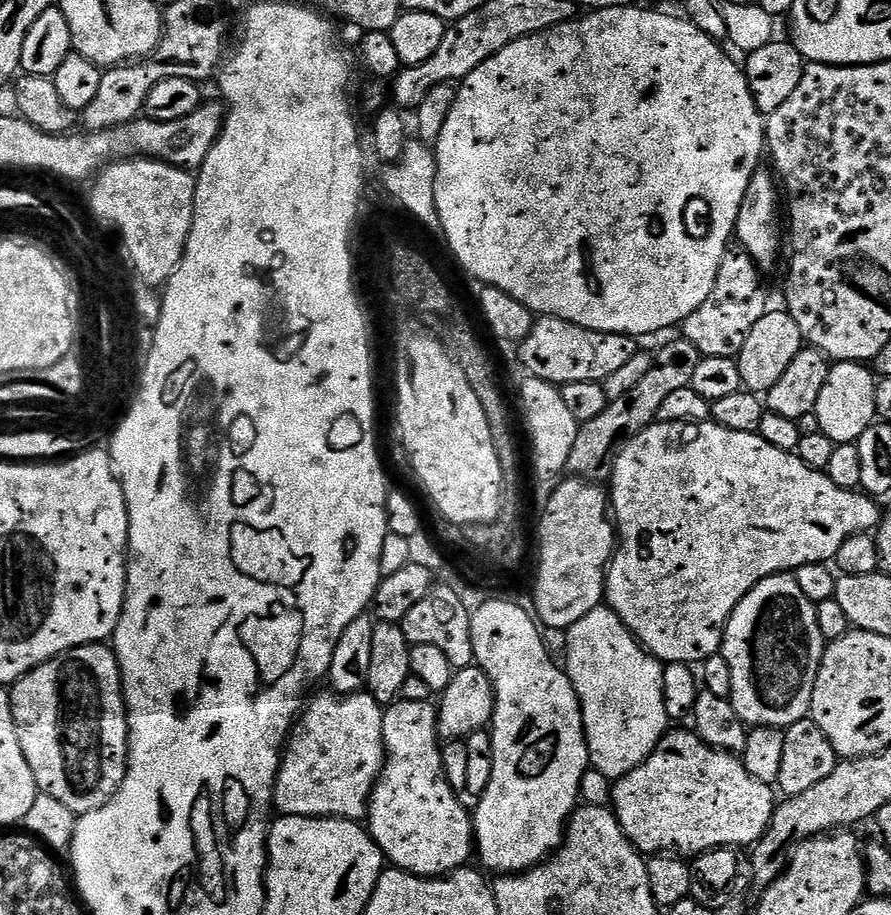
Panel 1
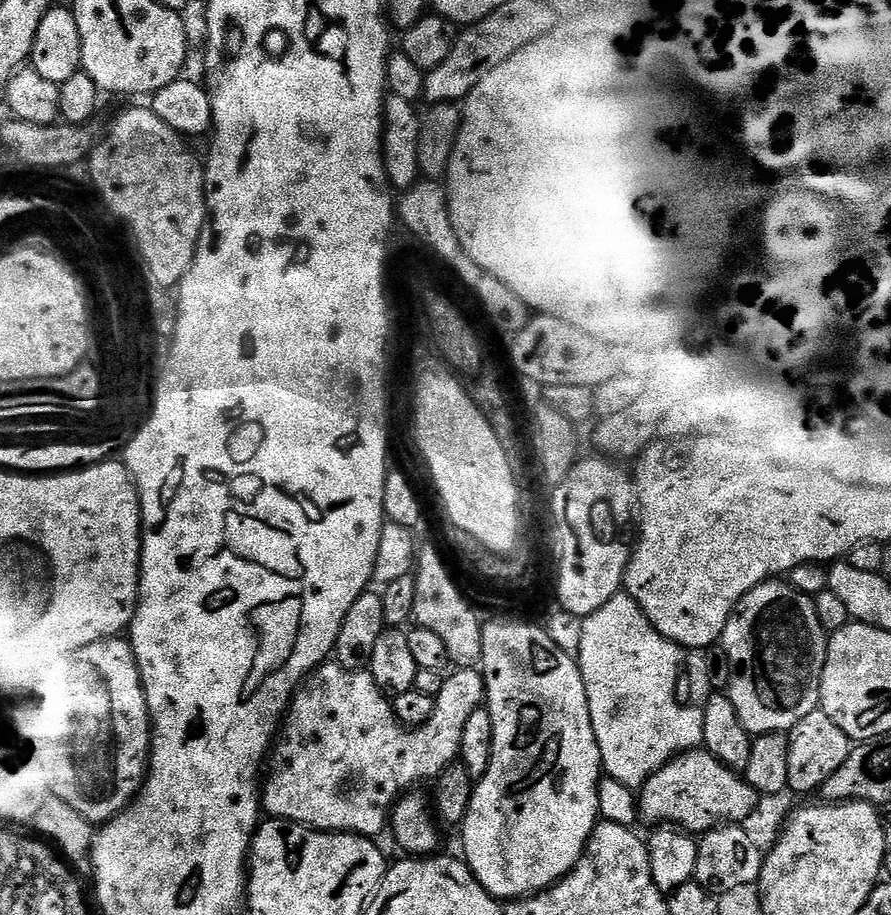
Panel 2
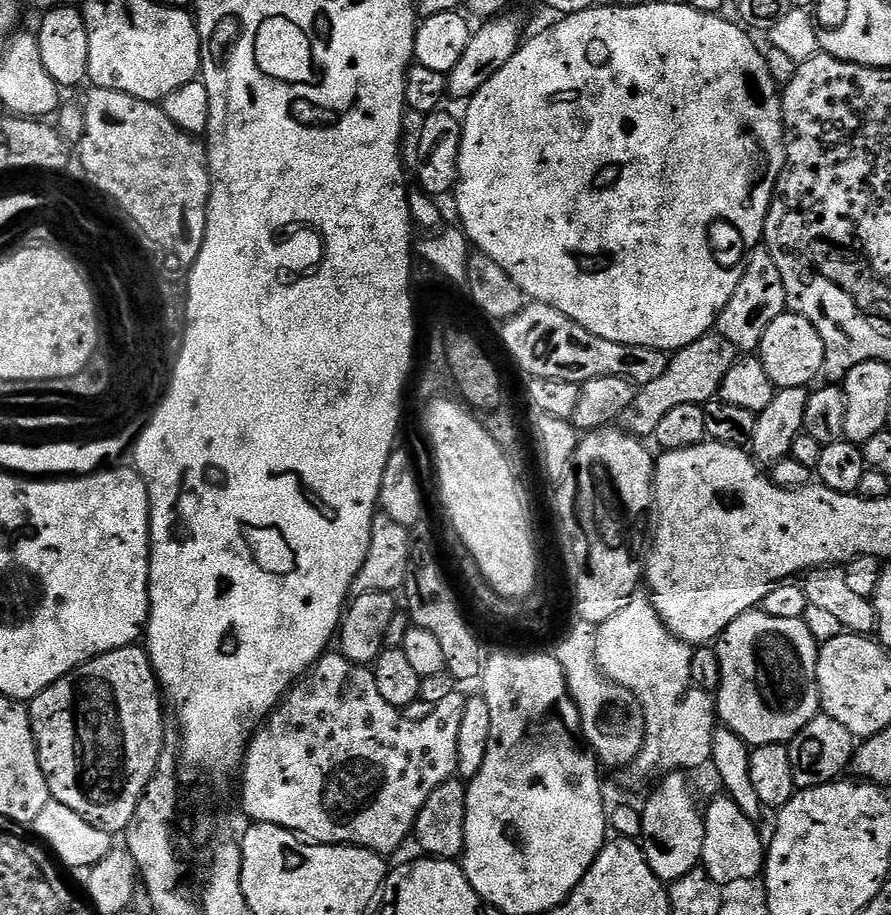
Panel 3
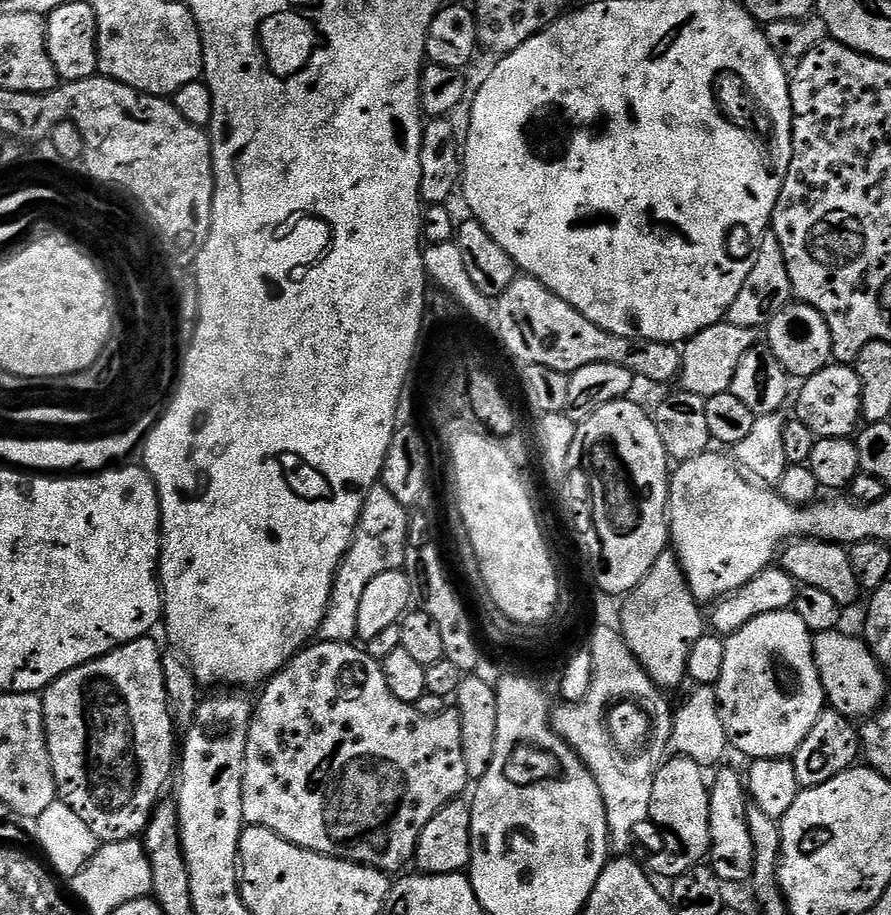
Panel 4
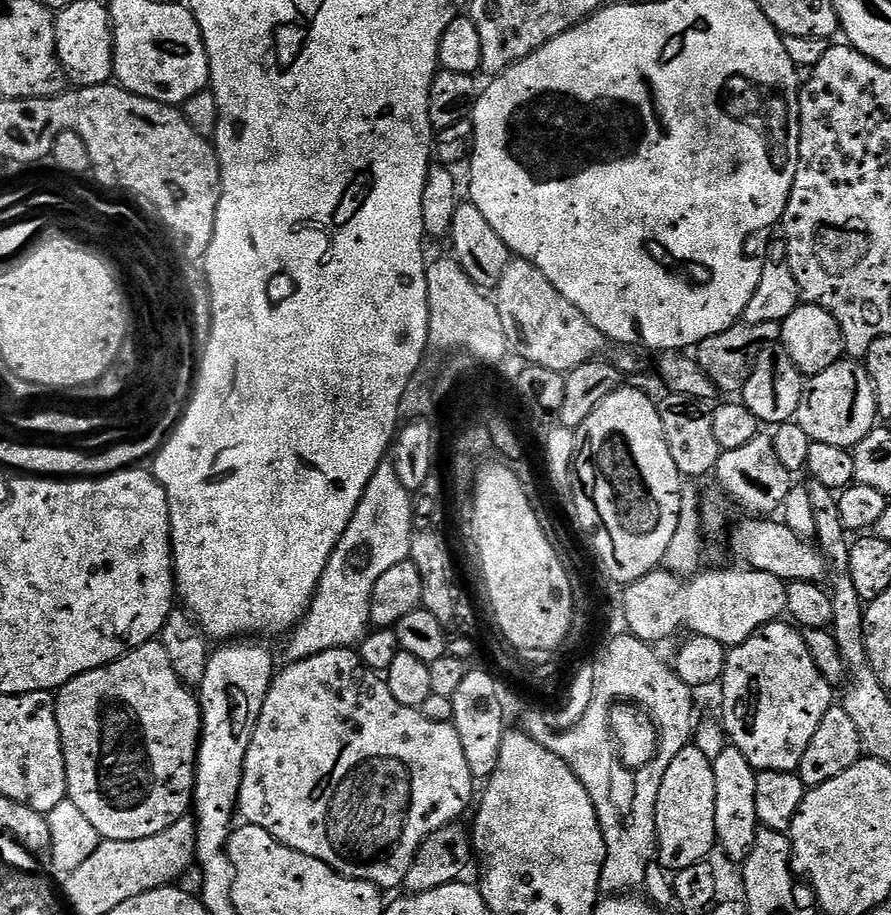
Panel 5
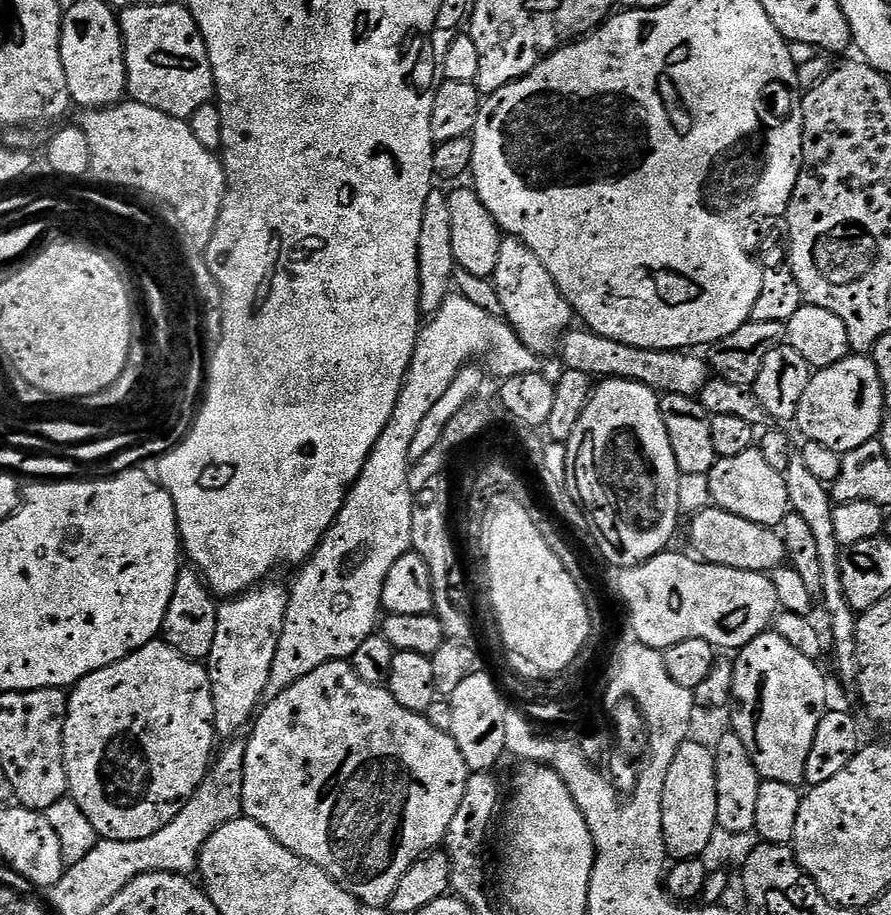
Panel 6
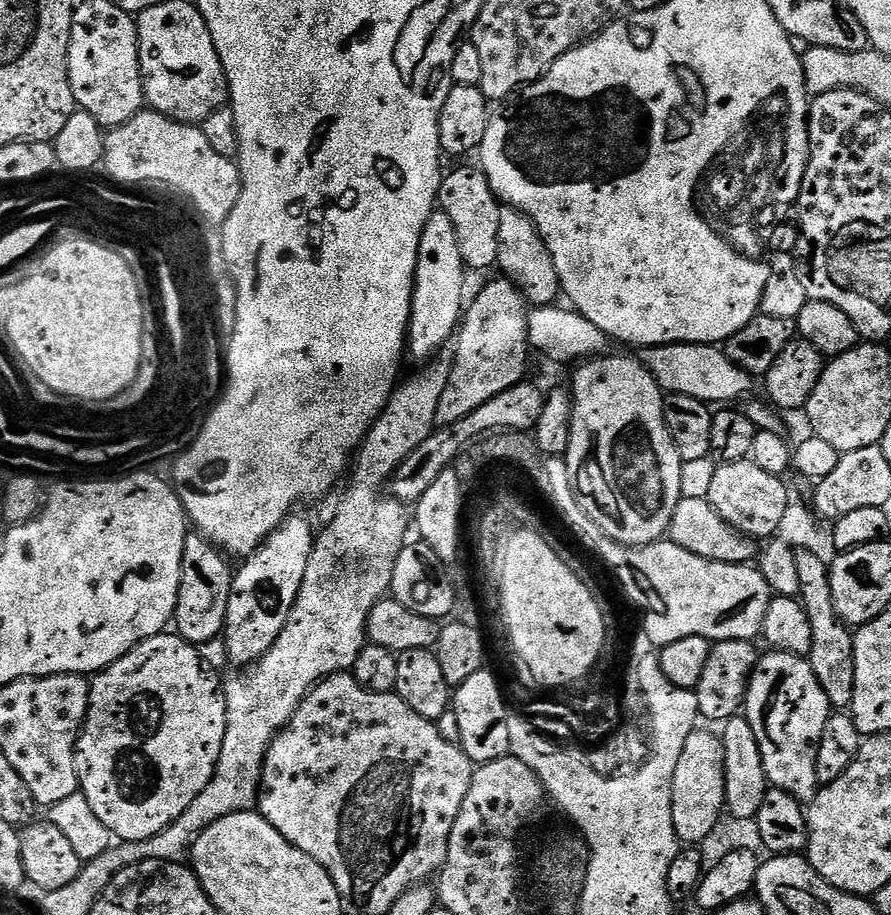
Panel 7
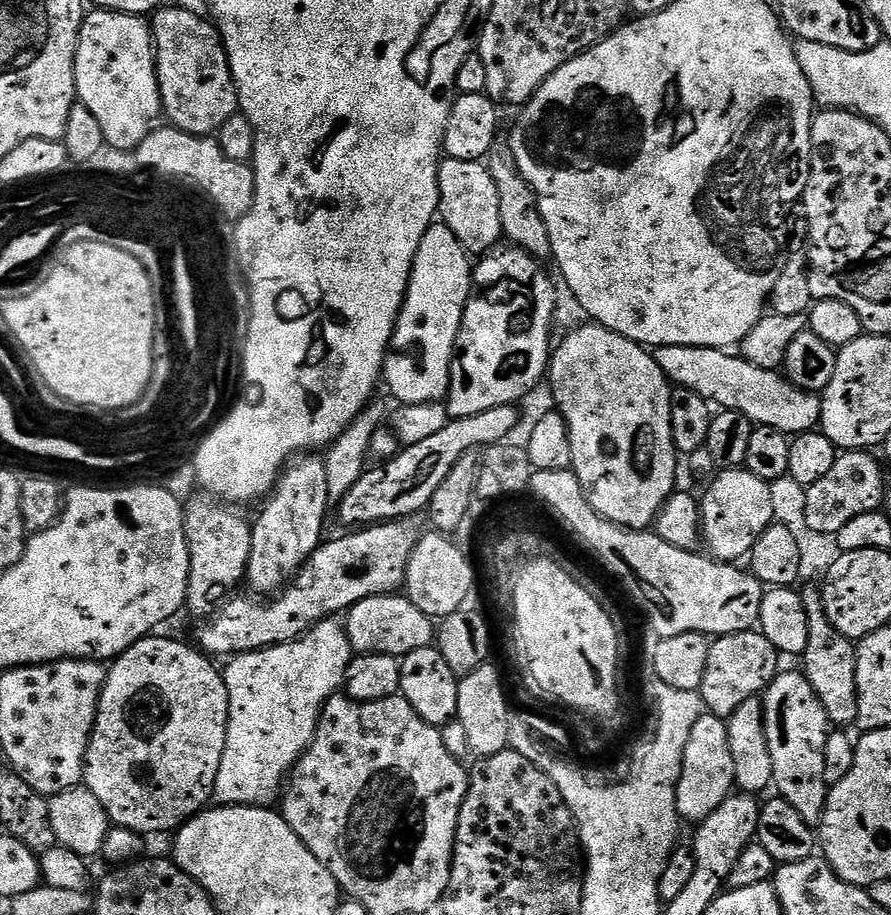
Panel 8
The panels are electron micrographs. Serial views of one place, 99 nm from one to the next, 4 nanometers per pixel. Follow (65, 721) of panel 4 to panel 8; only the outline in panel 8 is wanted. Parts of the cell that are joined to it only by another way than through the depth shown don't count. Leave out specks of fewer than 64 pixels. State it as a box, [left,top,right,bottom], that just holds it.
[83,634,230,834]

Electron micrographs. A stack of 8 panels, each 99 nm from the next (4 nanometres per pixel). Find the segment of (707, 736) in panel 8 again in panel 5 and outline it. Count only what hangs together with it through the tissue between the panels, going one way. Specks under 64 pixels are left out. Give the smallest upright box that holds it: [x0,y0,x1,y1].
[656,746,717,874]

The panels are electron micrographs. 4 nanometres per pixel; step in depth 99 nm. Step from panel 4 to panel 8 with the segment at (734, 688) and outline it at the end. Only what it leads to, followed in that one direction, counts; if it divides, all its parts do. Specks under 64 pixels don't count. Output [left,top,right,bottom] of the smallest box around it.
[762,671,830,825]

